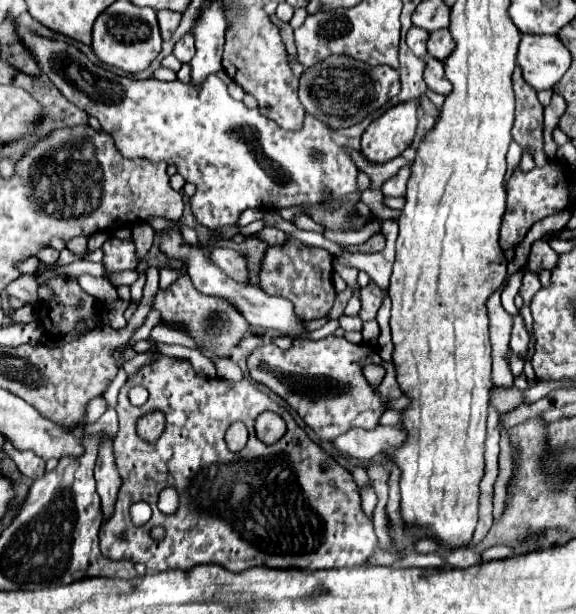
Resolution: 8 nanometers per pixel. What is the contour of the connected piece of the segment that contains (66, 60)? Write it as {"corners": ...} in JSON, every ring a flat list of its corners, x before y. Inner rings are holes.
{"corners":[[17,28,21,42,33,52,39,60,41,70,49,76,49,80,59,88,59,92,85,110,89,116,95,116,103,130,109,132,117,150,129,158,143,158,151,162,167,162,177,168,177,172,197,186,195,196,189,198,191,212,197,224,217,230,223,226,237,226,239,216,247,208,259,210,279,210,287,206,309,206,307,214,323,224,329,230,347,230,351,216,357,212,353,204,345,204,339,210,323,210,323,188,329,188,335,196,345,196,349,192,357,192,357,168,351,158,331,140,329,128,317,120,315,116,305,114,305,122,301,130,283,130,273,120,259,114,257,108,249,110,243,102,237,102,229,96,227,84,217,76,207,76,201,84,183,84,181,80,161,82,155,78,149,80,133,80,125,76,117,76,97,64,93,64,83,52,75,46,59,40,41,38,33,32,23,32],[311,150,323,152,323,160,313,160]]}

